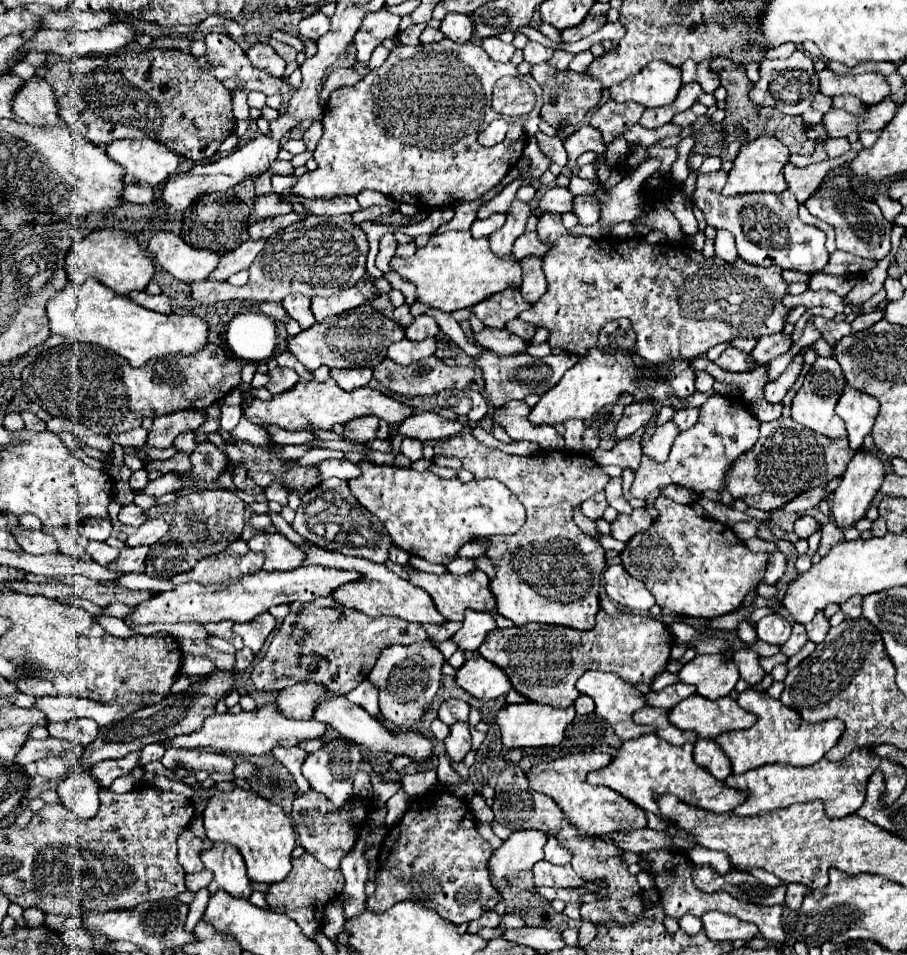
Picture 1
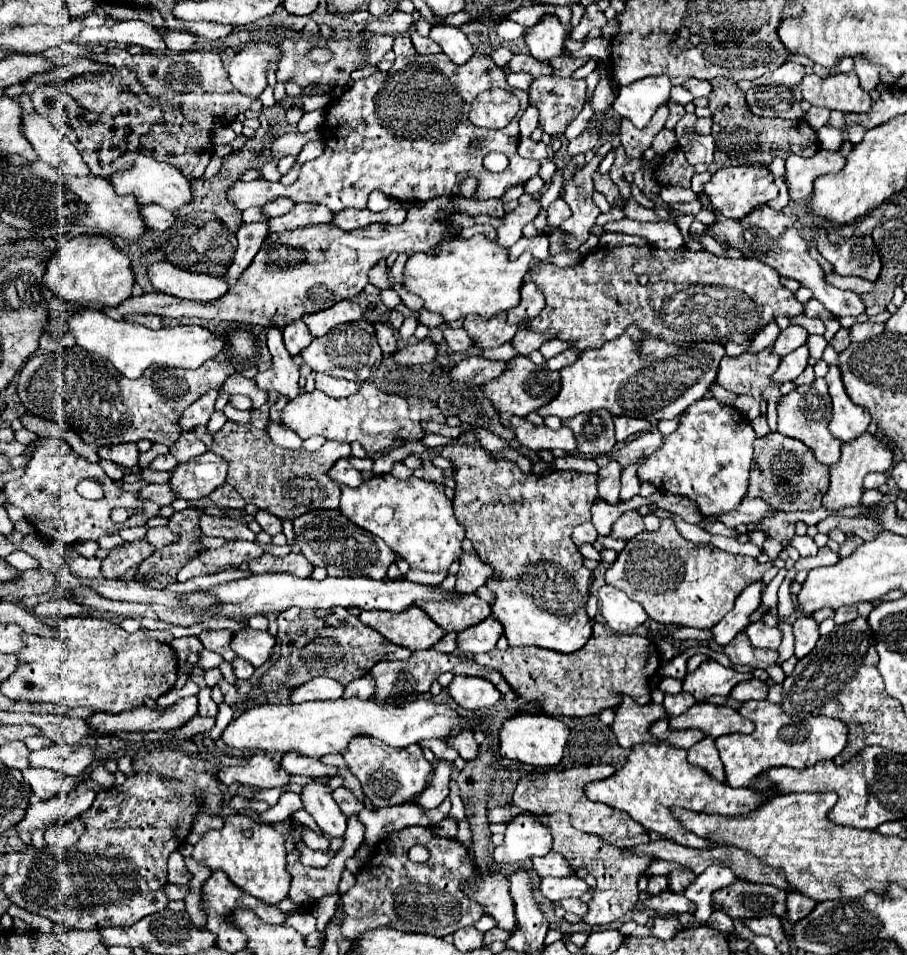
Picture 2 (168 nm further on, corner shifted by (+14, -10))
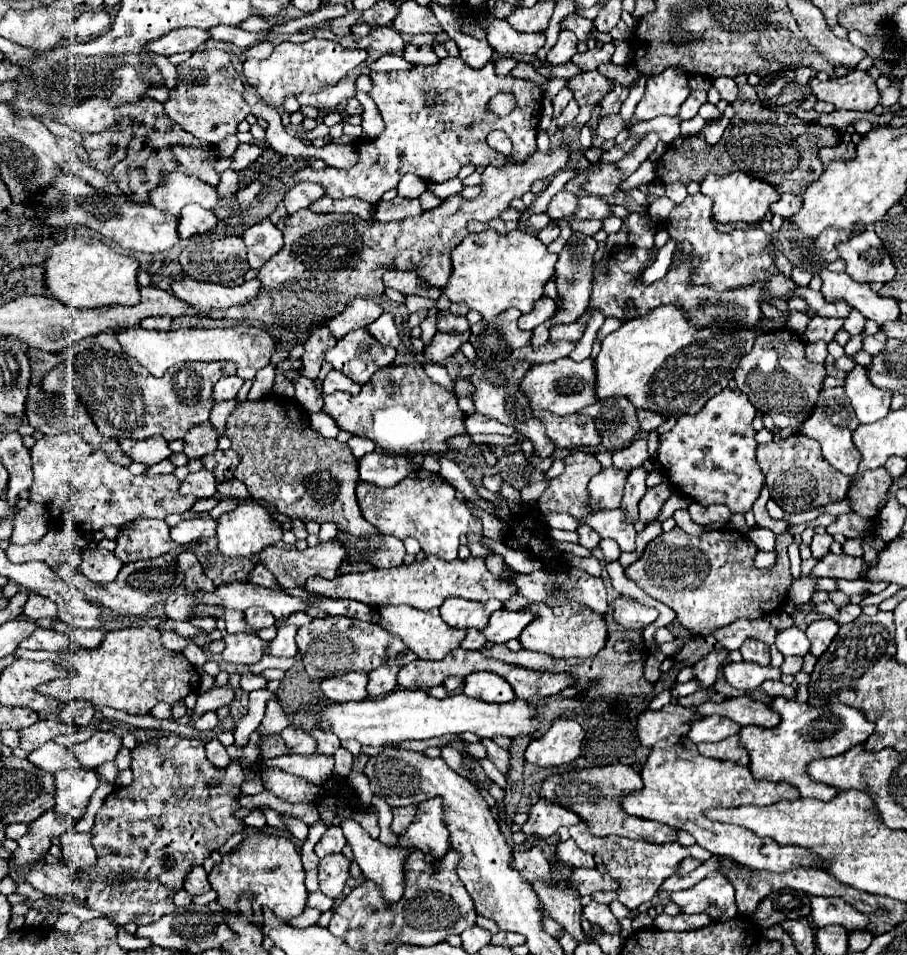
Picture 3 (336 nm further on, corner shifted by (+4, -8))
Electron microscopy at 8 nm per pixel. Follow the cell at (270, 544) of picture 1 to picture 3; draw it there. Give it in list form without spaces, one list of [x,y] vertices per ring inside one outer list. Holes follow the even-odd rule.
[[[330,538],[314,548],[306,550],[282,550],[278,546],[264,548],[260,552],[260,562],[274,574],[278,586],[282,588],[302,588],[310,576],[322,576],[322,578],[334,578],[338,566],[344,560],[344,544],[340,544],[340,538]]]

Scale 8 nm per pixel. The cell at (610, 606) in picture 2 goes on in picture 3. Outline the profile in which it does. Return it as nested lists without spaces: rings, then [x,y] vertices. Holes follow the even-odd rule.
[[[620,596],[614,602],[614,620],[624,626],[626,630],[644,630],[648,624],[652,624],[658,618],[656,608],[642,606],[626,596]]]

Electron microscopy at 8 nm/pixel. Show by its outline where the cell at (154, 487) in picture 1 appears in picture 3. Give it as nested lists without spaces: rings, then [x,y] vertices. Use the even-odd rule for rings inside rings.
[[[214,450],[212,454],[204,456],[202,462],[208,470],[214,470],[218,482],[226,482],[226,480],[232,478],[232,474],[234,474],[234,470],[240,462],[240,456],[234,450],[226,450],[226,452],[224,450]]]

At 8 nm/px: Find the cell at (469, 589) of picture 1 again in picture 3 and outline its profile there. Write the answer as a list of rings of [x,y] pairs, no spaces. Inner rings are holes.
[[[448,598],[440,606],[442,620],[446,620],[454,628],[476,628],[484,630],[492,612],[502,608],[502,602],[488,600],[486,604],[468,602],[464,598]]]

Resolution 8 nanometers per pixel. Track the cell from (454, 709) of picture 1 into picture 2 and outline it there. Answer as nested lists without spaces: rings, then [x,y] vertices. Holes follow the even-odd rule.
[[[462,730],[462,734],[454,734],[454,738],[446,738],[446,744],[456,748],[464,760],[474,760],[478,744],[472,738],[472,730]]]

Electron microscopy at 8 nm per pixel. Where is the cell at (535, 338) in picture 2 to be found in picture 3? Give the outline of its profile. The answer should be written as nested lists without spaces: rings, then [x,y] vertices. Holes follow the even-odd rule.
[[[574,322],[574,324],[562,324],[556,328],[550,328],[550,340],[580,340],[586,330],[586,324]]]

